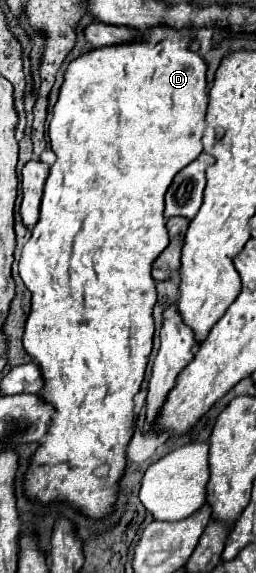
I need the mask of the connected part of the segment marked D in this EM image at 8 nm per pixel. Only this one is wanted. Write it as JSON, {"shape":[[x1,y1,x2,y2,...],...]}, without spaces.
{"shape":[[156,25,146,31,134,29,138,35,134,41,122,45,108,45,88,53,82,53,74,61,70,61,64,81,60,87,58,101,52,109,50,121,50,141,52,151,56,153,58,161,50,167,50,175,44,185,44,197,40,207,40,219,32,231,30,241,22,249,20,257,20,277,24,285,32,293,32,311,26,321,24,331,24,349,30,357,40,363,44,375,44,391,42,397,54,405,56,413,52,417,50,431,46,439,40,443,38,451,32,455,32,465,24,479,24,489,30,497,36,497,40,503,50,501,66,501,78,507,84,515,90,517,104,517,114,501,118,491,118,479,124,473,126,465,126,445,134,431,134,395,140,389,144,379,144,371,148,365,148,355,152,351,152,337,154,337,154,319,152,307,156,303,156,287,150,275,154,259,168,247,168,233,166,233,166,217,164,217,164,195,174,179,174,175,192,163,202,153,202,131,204,131,204,117,208,115,208,83,206,83,206,61,200,53,192,51,192,27,174,29,168,25]]}

